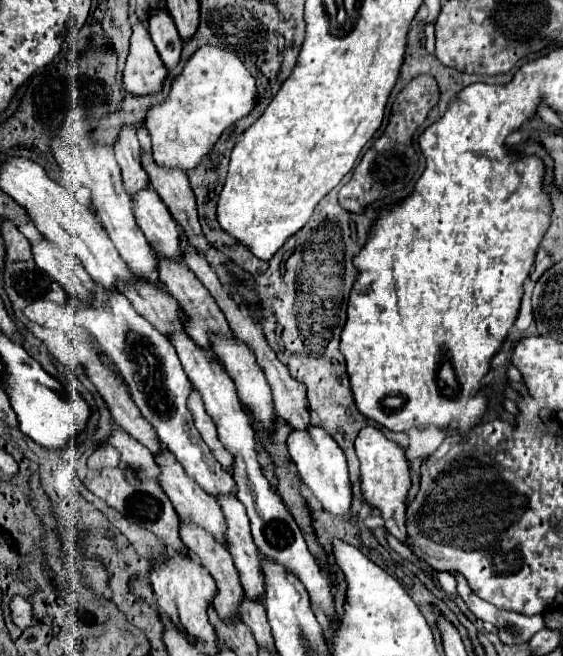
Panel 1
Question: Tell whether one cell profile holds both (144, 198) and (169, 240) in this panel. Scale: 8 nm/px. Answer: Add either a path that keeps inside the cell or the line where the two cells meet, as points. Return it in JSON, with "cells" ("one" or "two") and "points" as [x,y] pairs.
{"cells":"one","points":[[146,216],[158,231]]}

